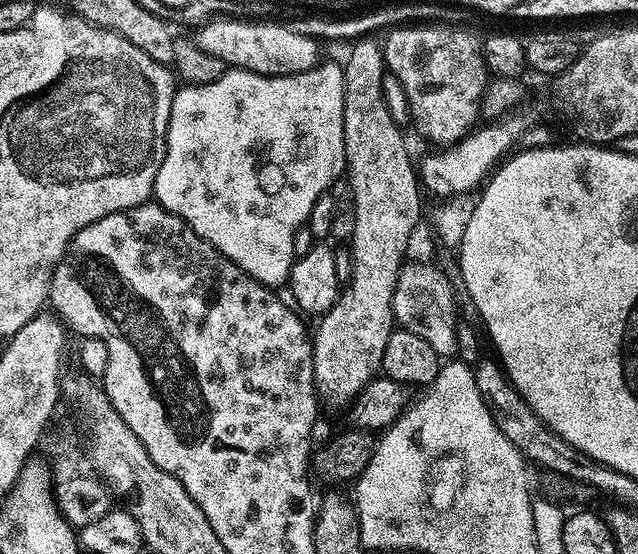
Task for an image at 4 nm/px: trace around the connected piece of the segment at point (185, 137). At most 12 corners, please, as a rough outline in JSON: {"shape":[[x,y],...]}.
{"shape":[[343,66],[176,91],[154,199],[259,284],[347,167]]}

